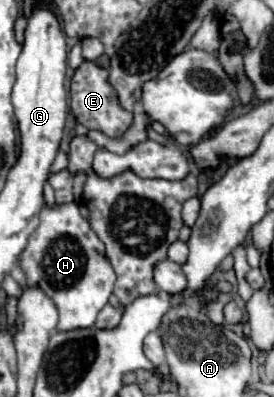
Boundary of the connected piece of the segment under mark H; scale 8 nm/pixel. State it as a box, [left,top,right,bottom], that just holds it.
[19,203,115,331]

